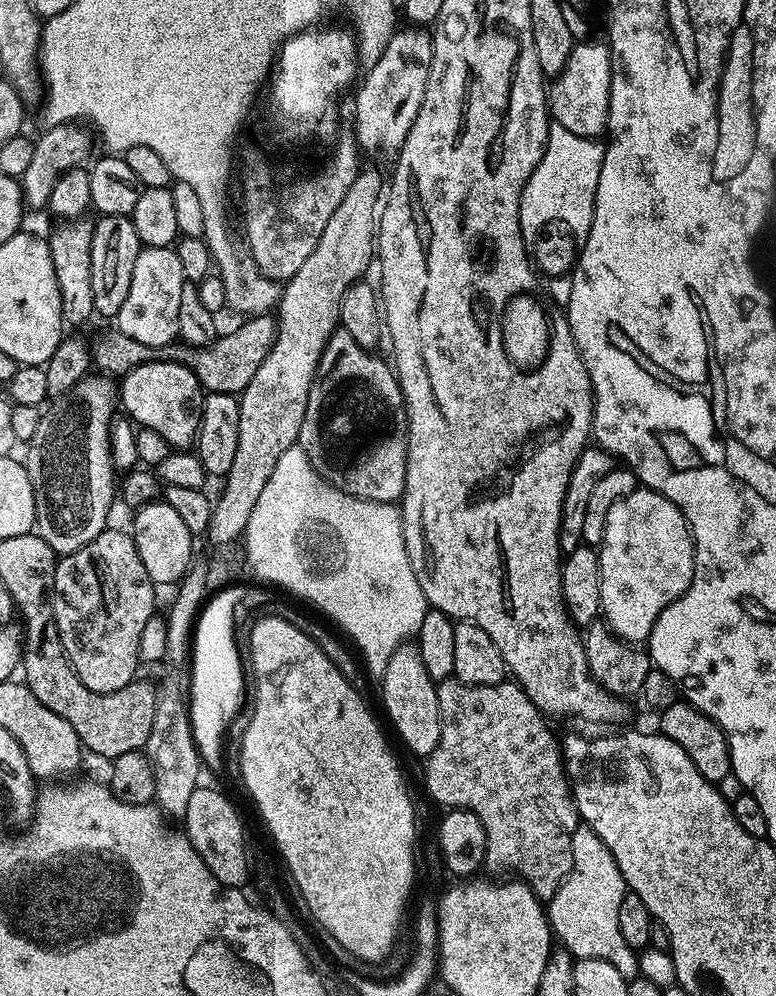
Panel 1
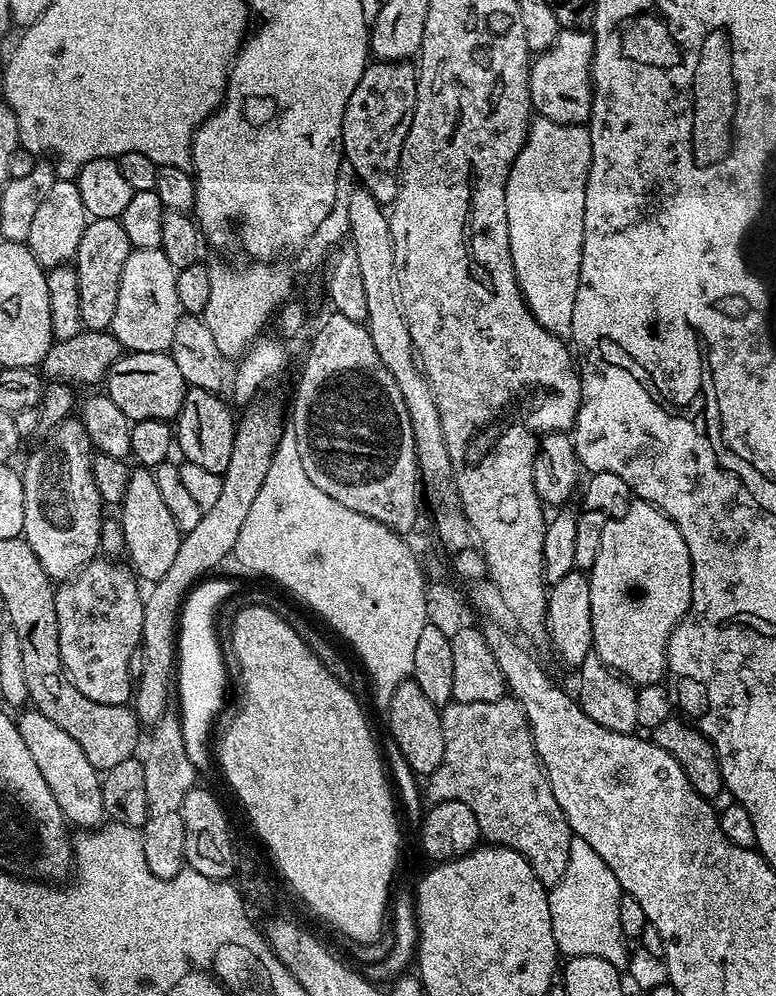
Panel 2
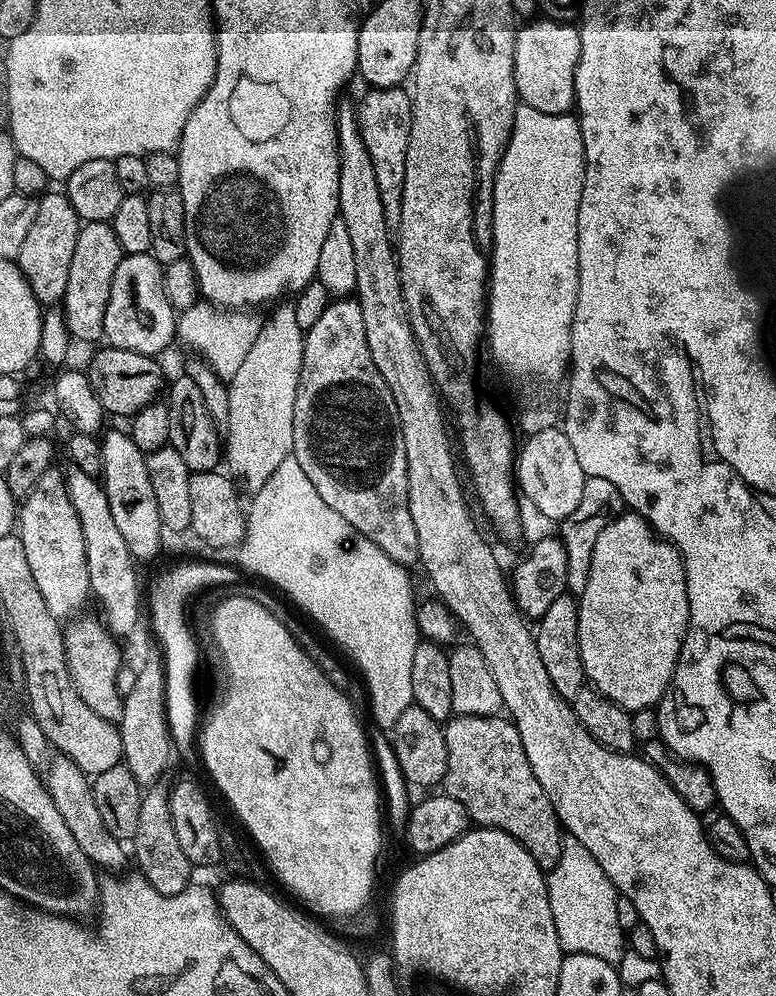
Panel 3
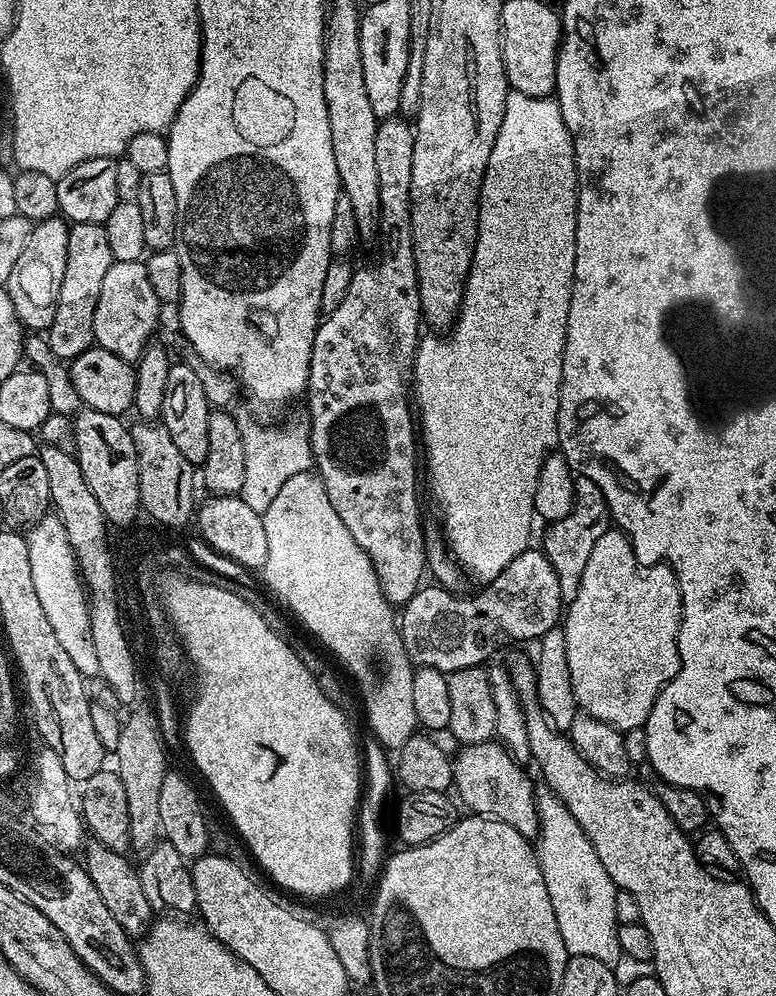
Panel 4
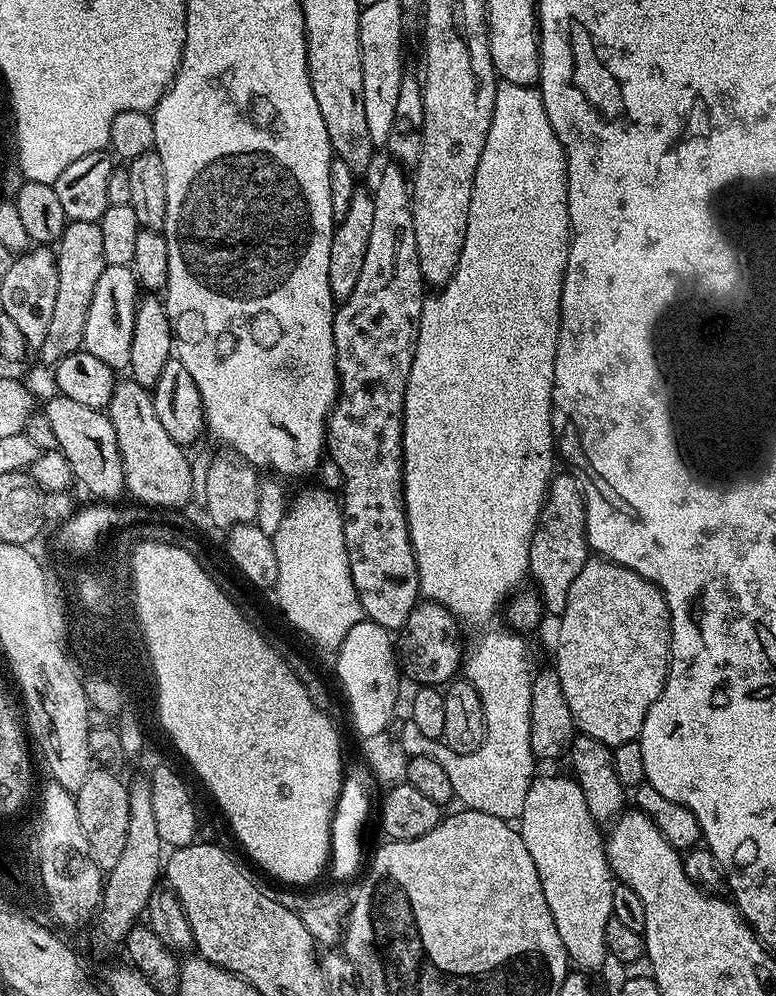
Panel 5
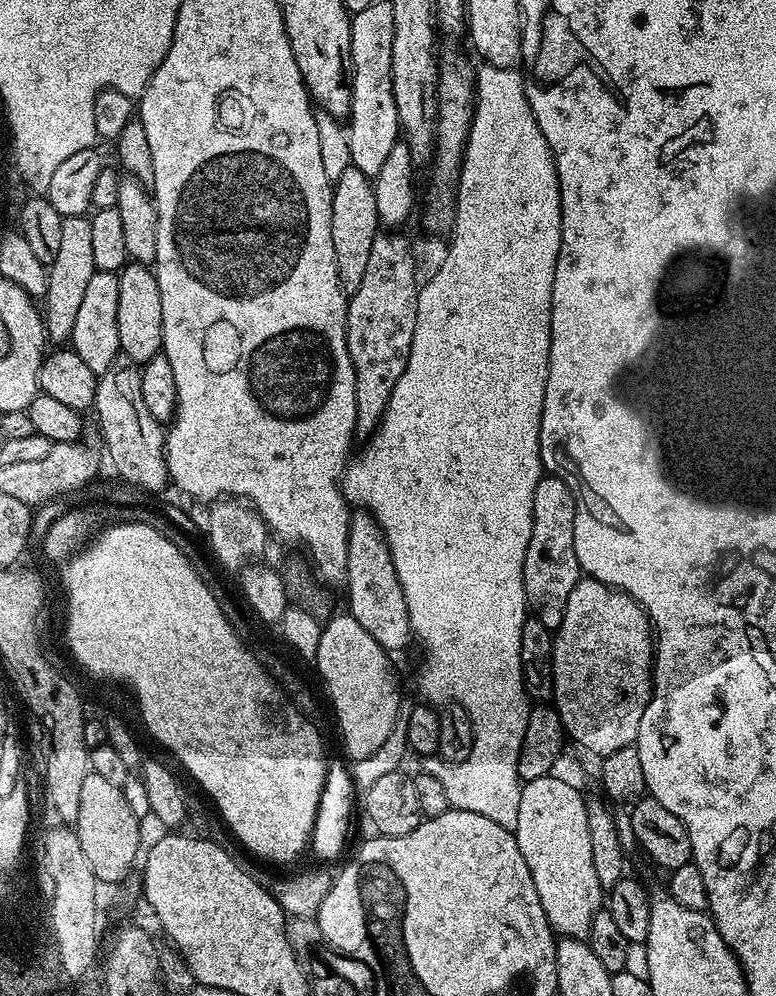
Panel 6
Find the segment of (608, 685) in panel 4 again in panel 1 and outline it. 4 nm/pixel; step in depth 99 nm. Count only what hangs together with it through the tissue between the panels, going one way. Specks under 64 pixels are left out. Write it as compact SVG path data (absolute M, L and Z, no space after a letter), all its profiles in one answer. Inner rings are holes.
M638 486L633 492L626 494L626 498L622 498L618 502L614 502L614 506L610 506L610 514L606 514L606 530L602 542L598 545L598 551L600 553L600 569L602 570L600 611L603 619L621 640L627 640L633 646L639 645L639 640L640 643L647 641L649 634L654 630L654 622L658 618L658 614L662 614L662 610L666 610L666 606L670 606L670 602L677 600L692 585L692 579L696 573L696 545L692 542L692 532L688 528L686 518L682 514L682 510L678 510L678 506L674 506L674 502L670 502L670 498L666 498L661 492Z

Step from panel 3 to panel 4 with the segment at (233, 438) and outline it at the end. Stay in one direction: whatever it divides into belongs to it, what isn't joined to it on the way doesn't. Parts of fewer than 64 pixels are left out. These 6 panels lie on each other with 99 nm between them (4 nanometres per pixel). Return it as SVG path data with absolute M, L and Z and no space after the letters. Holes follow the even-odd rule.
M248 412L235 413L242 434L242 446L245 453L245 473L238 493L239 497L254 510L263 515L274 502L275 495L282 490L282 485L294 474L309 472L315 465L312 447L308 440L307 427L300 428L266 428L255 422Z

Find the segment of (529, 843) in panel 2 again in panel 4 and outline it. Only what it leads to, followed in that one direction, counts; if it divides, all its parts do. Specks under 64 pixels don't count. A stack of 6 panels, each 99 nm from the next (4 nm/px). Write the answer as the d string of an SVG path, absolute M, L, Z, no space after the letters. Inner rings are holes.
M495 739L465 744L459 750L461 752L452 760L452 783L459 803L463 807L465 804L473 816L506 822L506 826L514 826L518 834L535 837L540 831L536 805L538 792L532 789L531 778L520 769L523 767L512 757L511 752Z

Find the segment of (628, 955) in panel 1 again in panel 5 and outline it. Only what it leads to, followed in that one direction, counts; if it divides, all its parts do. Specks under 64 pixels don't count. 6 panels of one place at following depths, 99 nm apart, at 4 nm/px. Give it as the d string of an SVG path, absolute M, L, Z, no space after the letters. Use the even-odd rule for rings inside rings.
M568 774L537 775L526 794L526 802L518 818L518 831L522 842L526 842L526 850L530 850L530 858L534 858L534 870L538 870L542 894L546 894L546 906L550 906L550 914L554 914L554 926L558 926L558 938L562 938L562 946L566 946L569 961L580 970L602 967L610 960L606 928L612 919L614 877L612 867L608 865L606 840L601 825L590 814L586 798L582 798L582 790L575 779Z

